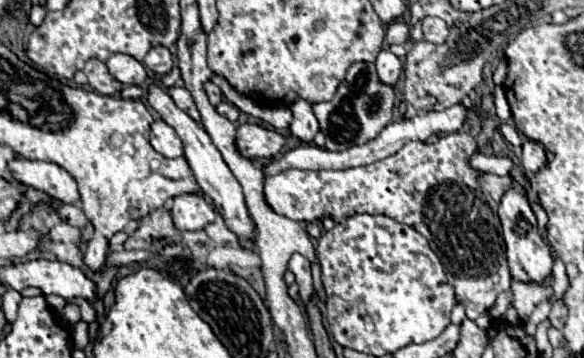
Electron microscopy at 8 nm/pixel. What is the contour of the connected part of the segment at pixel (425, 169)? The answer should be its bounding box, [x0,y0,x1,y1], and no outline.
[264,131,512,319]

